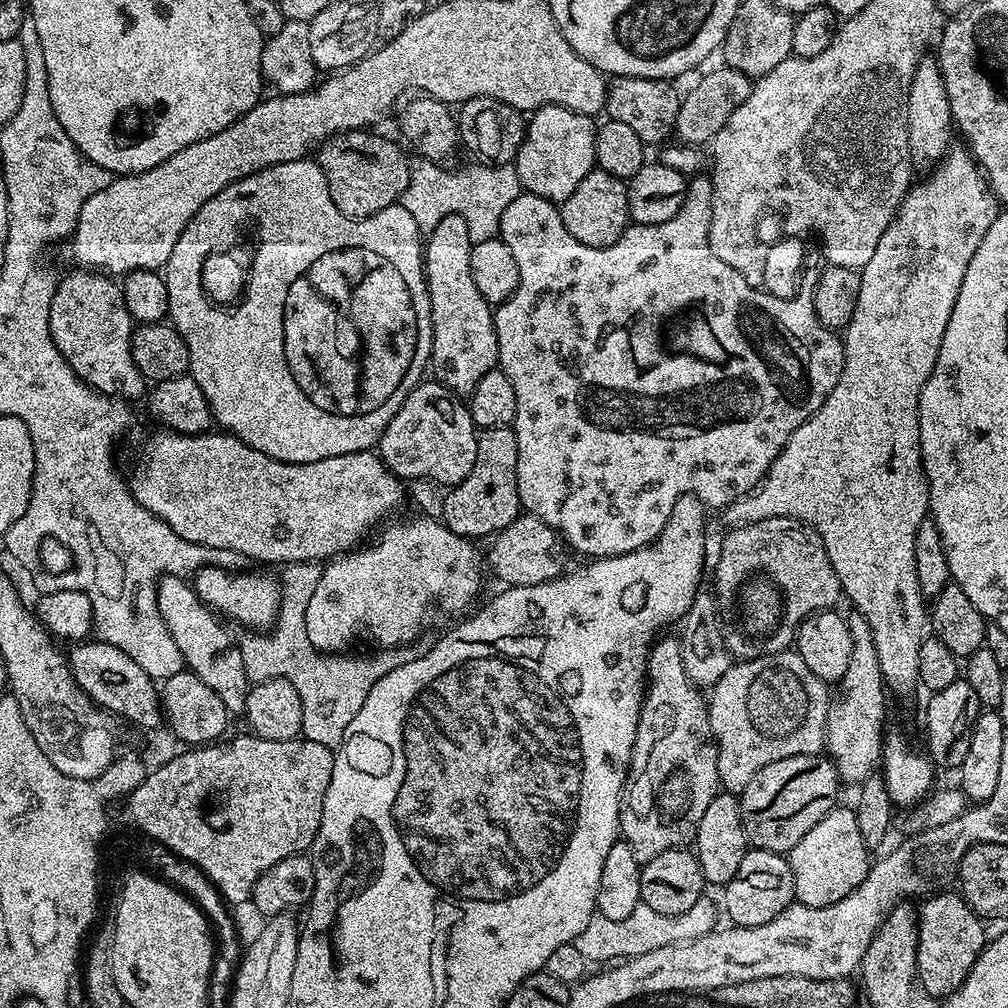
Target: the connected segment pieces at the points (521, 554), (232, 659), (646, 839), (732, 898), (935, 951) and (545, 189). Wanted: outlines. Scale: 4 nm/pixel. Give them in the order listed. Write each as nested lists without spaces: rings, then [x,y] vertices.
[[[522,514],[510,526],[506,526],[501,532],[497,532],[492,544],[486,548],[486,560],[492,563],[492,572],[501,580],[501,585],[517,588],[518,586],[530,586],[541,584],[547,580],[561,575],[562,567],[556,561],[556,544],[558,545],[558,533],[546,522],[539,520],[537,516]]]
[[[161,576],[156,601],[174,642],[178,642],[187,671],[202,678],[204,685],[214,690],[216,696],[224,697],[226,708],[229,704],[240,704],[240,698],[248,694],[250,681],[237,637],[224,629],[225,621],[200,599],[195,587],[182,576]]]
[[[675,635],[666,636],[657,639],[648,653],[646,691],[636,723],[632,760],[628,764],[628,779],[620,805],[620,836],[634,850],[634,858],[641,862],[657,858],[658,854],[671,848],[691,845],[696,838],[698,822],[702,822],[702,814],[706,814],[706,806],[710,806],[721,787],[718,750],[705,697],[701,689],[690,682],[686,666],[682,666],[679,639]]]
[[[752,848],[742,858],[742,866],[738,866],[738,874],[730,883],[723,885],[724,908],[733,925],[738,928],[762,926],[762,922],[770,922],[770,918],[778,918],[786,906],[793,903],[796,887],[792,877],[792,868],[787,859],[779,852],[767,852],[761,848]]]
[[[940,890],[929,895],[921,903],[925,904],[918,908],[920,933],[916,951],[916,975],[919,987],[924,987],[935,998],[949,996],[955,988],[962,986],[966,974],[970,974],[986,943],[985,921],[972,911],[963,895],[948,891]]]
[[[542,106],[527,117],[524,141],[514,167],[525,193],[563,202],[596,167],[597,121],[562,106]]]

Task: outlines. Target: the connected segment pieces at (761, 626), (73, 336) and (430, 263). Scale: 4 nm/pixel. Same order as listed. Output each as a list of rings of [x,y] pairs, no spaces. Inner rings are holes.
[[[775,516],[753,524],[741,524],[733,527],[732,532],[720,544],[720,557],[716,560],[716,588],[714,595],[718,605],[719,615],[722,617],[722,631],[724,634],[724,647],[728,649],[733,657],[753,660],[756,656],[766,656],[769,652],[783,652],[795,641],[796,627],[803,622],[805,616],[813,612],[822,612],[833,607],[837,599],[841,599],[840,583],[834,574],[834,566],[830,566],[830,558],[820,541],[820,535],[807,524],[801,524],[799,520],[791,516]]]
[[[80,270],[77,273],[56,285],[50,306],[54,342],[89,388],[101,394],[122,394],[123,399],[135,401],[135,396],[145,395],[146,381],[132,360],[134,321],[124,301],[123,287],[103,272]]]
[[[450,214],[438,222],[438,226],[427,237],[424,250],[424,278],[428,281],[428,297],[432,307],[432,359],[430,372],[435,379],[445,384],[453,394],[464,398],[478,386],[478,381],[487,372],[497,367],[500,359],[496,322],[493,309],[478,294],[478,286],[474,286],[474,278],[470,274],[470,250],[472,241],[468,239],[466,218],[458,214]]]

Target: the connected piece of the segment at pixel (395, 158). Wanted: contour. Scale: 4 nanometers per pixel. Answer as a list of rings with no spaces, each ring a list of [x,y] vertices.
[[[372,130],[341,132],[339,136],[321,143],[314,156],[326,178],[334,206],[352,220],[365,220],[397,203],[412,176],[410,160],[404,157],[405,149],[399,143],[396,145],[394,141],[374,133]]]

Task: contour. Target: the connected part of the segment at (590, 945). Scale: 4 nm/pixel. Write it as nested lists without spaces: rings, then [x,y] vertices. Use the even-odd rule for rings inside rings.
[[[701,898],[690,910],[677,916],[655,913],[654,910],[642,903],[629,914],[627,918],[615,920],[602,915],[595,915],[586,922],[586,930],[578,934],[575,946],[578,954],[582,954],[589,962],[595,960],[608,960],[606,962],[620,962],[627,957],[647,954],[660,946],[669,946],[671,943],[680,943],[683,940],[696,939],[698,936],[706,935],[717,927],[716,908],[707,898]]]

